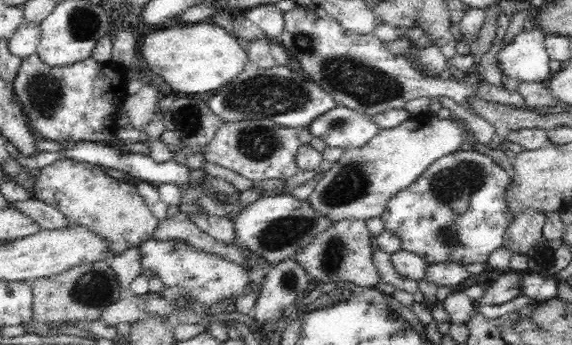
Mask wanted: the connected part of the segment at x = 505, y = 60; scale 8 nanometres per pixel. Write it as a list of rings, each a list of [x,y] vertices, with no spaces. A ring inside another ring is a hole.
[[[524,27],[497,54],[501,72],[522,82],[542,83],[552,76],[545,36],[539,28]]]

